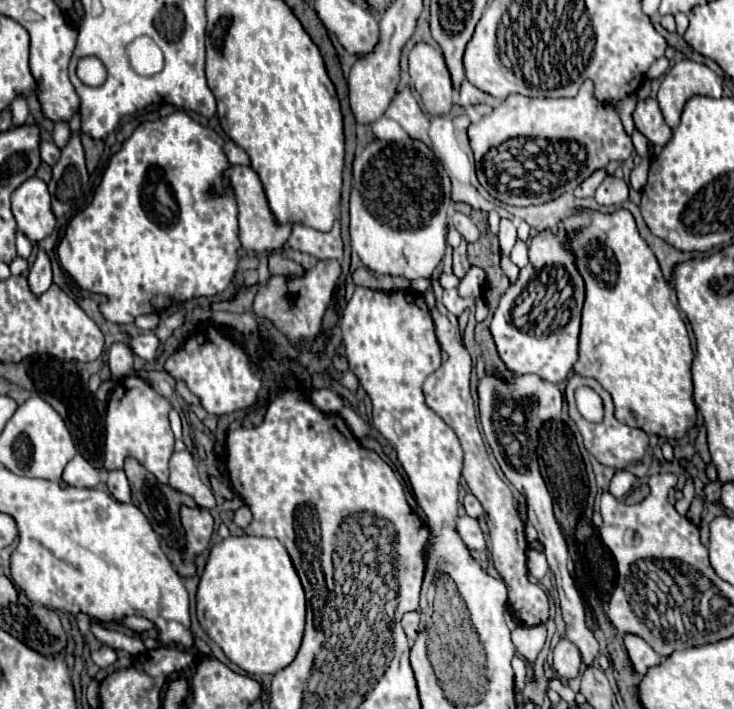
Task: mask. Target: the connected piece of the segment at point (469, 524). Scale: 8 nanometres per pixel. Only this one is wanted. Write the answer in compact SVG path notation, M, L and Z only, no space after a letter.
M468 515L460 517L456 523L456 529L458 529L462 541L468 545L468 549L472 549L472 551L486 549L486 535L474 517L468 517Z

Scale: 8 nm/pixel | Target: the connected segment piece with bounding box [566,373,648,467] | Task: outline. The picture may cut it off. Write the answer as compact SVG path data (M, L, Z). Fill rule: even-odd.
M572 375L568 379L568 387L566 387L566 401L568 401L568 407L570 407L570 417L576 421L580 433L582 433L582 439L584 439L584 445L586 449L604 465L610 465L610 467L626 467L628 463L632 461L640 461L648 449L648 435L646 431L642 429L636 429L636 427L628 427L626 423L618 421L614 417L614 403L612 403L612 397L610 393L596 381L596 379L590 379L590 377L582 377L582 375ZM582 385L588 385L592 387L596 393L600 393L600 397L604 399L604 421L600 425L594 425L590 421L586 421L580 413L578 413L578 407L576 407L576 401L574 401L574 391L576 387L582 387Z

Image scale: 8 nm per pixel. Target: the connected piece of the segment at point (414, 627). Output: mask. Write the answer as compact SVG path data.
M410 611L410 613L406 613L402 617L402 627L404 627L404 631L406 631L410 641L416 639L416 635L418 635L418 621L420 621L420 613L418 611Z

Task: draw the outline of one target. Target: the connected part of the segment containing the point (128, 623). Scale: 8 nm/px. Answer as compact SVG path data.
M132 615L132 617L124 617L122 621L120 621L124 627L128 627L130 631L134 631L134 633L144 633L144 631L150 631L150 629L154 629L154 623L150 623L150 619L146 619L146 617L136 617L136 615Z

